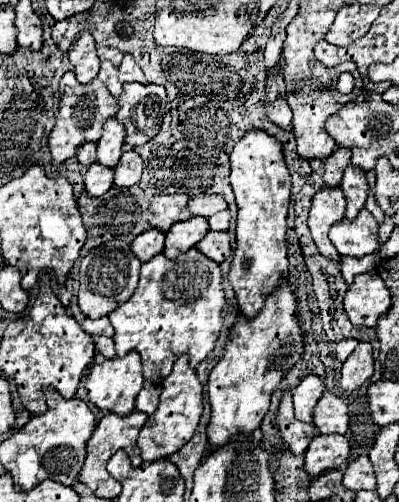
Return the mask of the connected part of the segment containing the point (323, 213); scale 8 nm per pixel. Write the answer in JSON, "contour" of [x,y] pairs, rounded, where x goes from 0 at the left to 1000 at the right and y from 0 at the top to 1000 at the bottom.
{"contour":[[[812,375],[787,390],[777,430],[772,430],[772,450],[777,450],[782,474],[797,490],[797,502],[812,514],[837,518],[837,522],[852,522],[857,510],[827,482],[822,462],[837,446],[862,438],[862,418],[867,418],[867,394],[862,394],[857,378],[852,375],[837,375],[837,378]]]}

